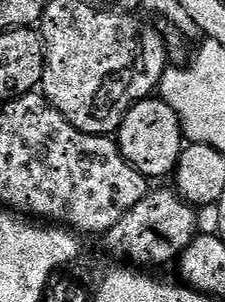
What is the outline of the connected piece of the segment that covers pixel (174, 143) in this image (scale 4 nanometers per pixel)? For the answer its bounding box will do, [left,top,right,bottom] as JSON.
[115,98,187,178]

